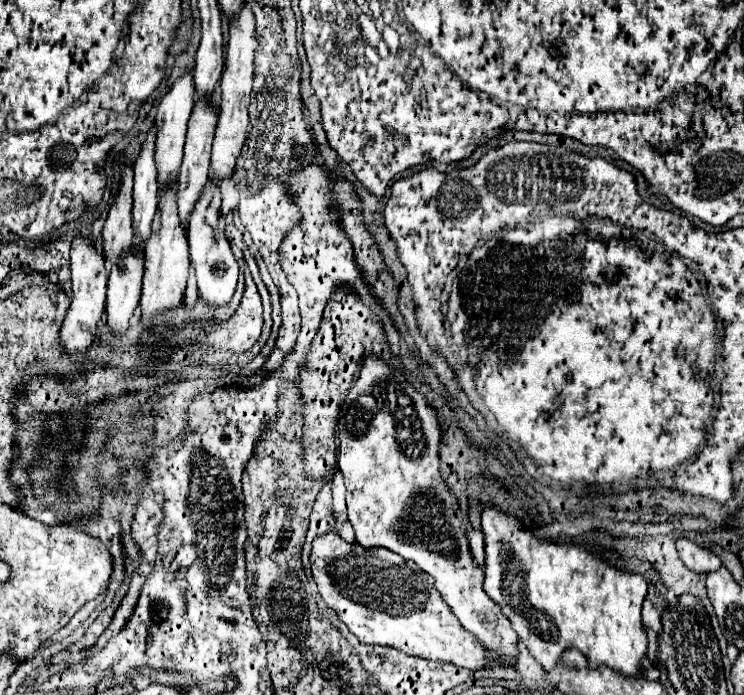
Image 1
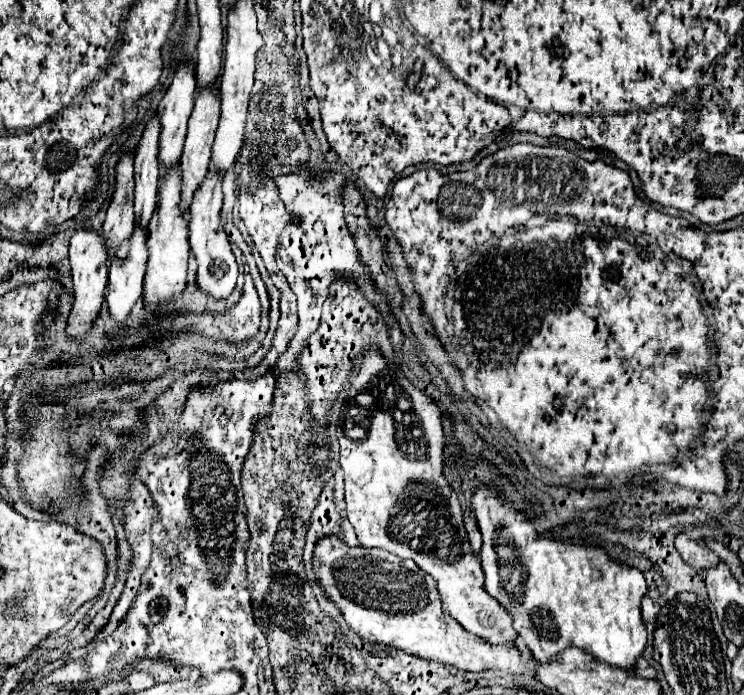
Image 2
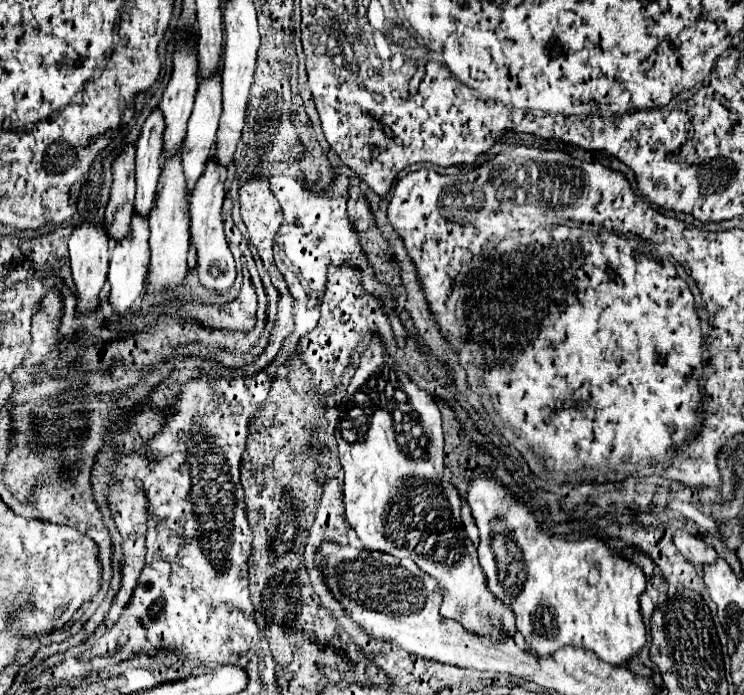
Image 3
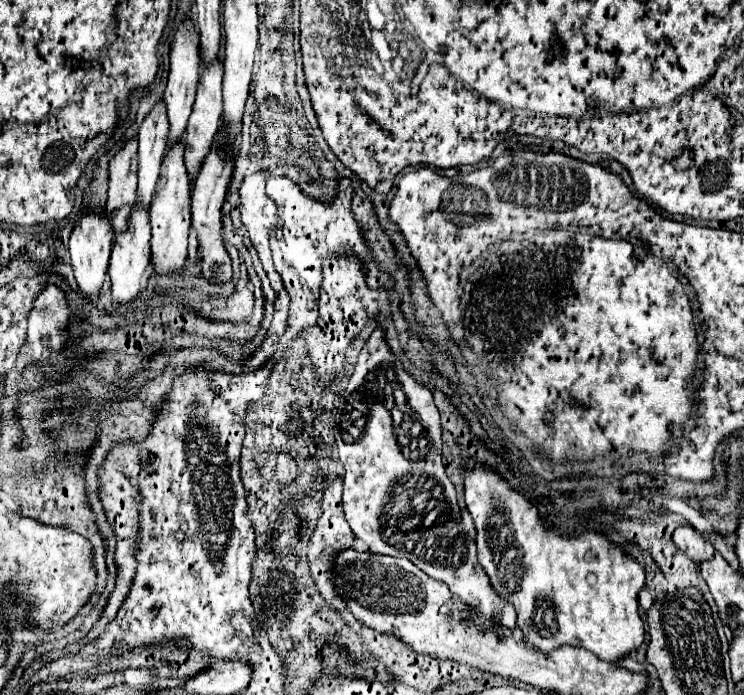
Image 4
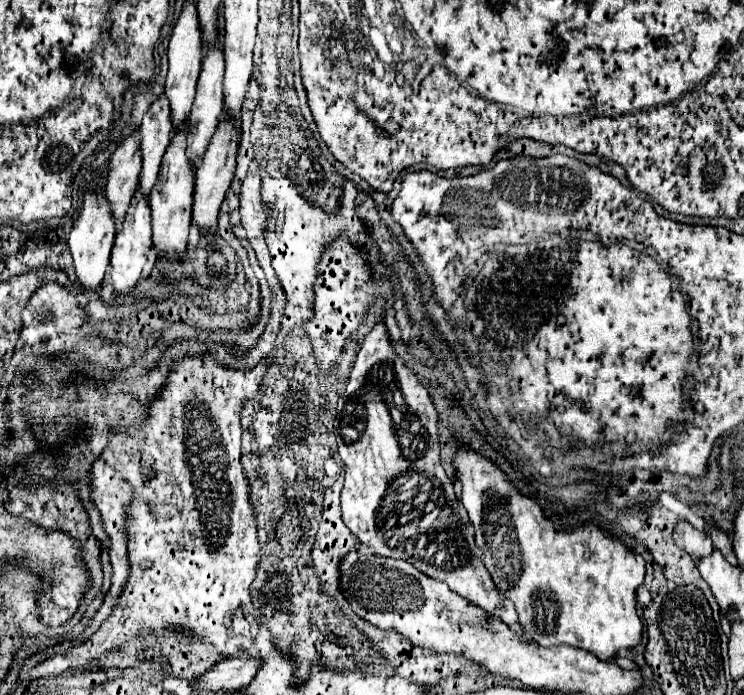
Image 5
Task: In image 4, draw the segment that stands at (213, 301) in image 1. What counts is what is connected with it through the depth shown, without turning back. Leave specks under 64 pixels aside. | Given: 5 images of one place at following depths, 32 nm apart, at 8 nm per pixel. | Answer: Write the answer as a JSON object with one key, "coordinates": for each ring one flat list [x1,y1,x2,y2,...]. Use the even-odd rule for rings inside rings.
{"coordinates":[[216,136,214,146,210,150,210,154,204,160,204,166,194,182,192,188,192,228,196,230,198,236,198,252,200,252,200,266,202,266,202,278,208,284,228,284,232,282,232,258,224,246,224,238,222,238,222,202,226,196,226,188,228,182,232,178,232,160,220,160,220,146,222,140,220,136]]}

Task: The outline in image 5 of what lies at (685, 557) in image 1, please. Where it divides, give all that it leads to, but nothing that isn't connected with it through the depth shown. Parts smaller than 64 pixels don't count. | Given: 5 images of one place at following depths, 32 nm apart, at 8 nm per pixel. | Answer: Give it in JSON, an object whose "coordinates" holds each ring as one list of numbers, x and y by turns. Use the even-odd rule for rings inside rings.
{"coordinates":[[678,522,674,528,674,540,680,548,684,548,684,552,692,554,692,558,700,560,704,556,712,554,712,542,708,538,706,532,696,530,692,524,688,522]]}

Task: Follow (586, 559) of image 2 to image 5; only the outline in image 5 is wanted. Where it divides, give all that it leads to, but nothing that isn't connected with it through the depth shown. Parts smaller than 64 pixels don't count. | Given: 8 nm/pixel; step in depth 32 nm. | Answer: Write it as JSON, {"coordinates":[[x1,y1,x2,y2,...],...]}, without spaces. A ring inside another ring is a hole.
{"coordinates":[[460,448,454,458,458,480,462,482,462,504,470,514,476,530,476,546,484,554,484,566,488,568,498,592,508,596,518,612,518,622,530,642,552,648,560,644,586,648,600,660,614,660,614,656,628,648,636,648,642,640,642,620,636,612,636,590,644,584,644,560,634,556,622,542,610,538,594,524,576,528,574,532,556,532,544,518,542,508,528,496,520,494,486,458,476,452]]}

